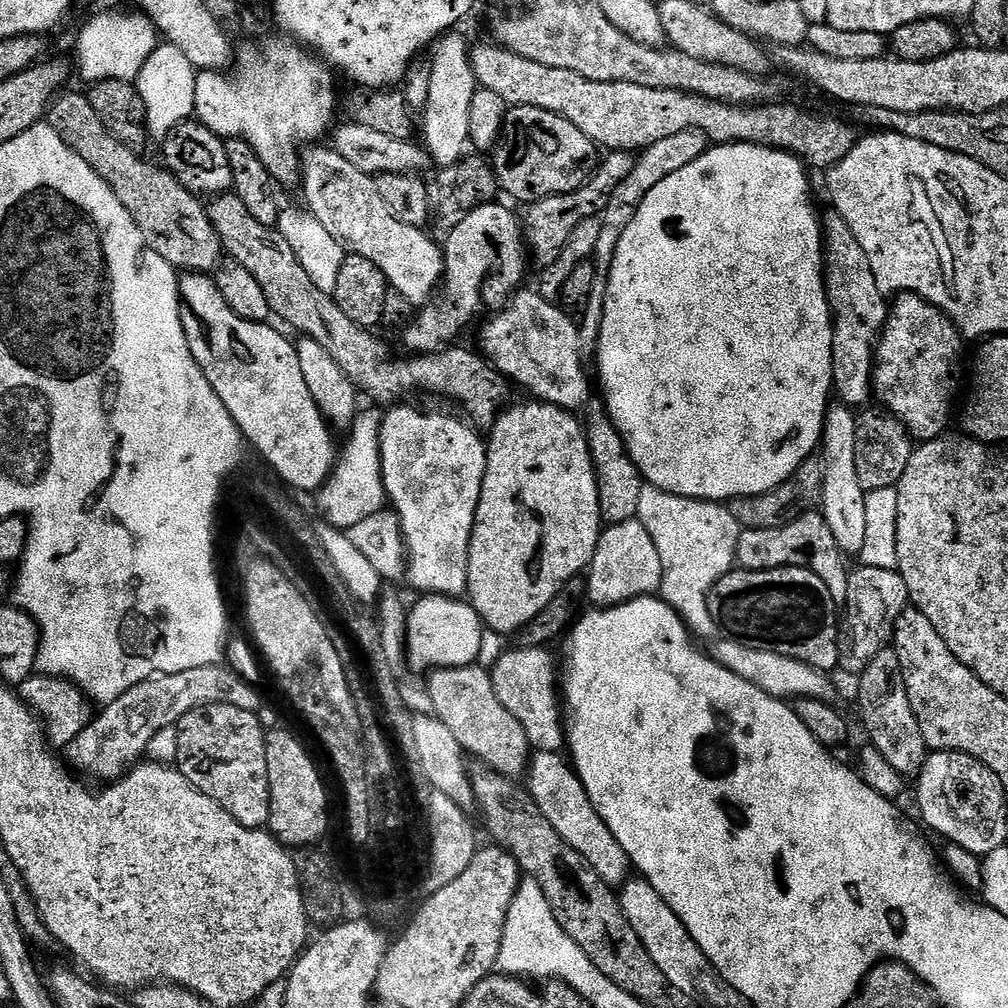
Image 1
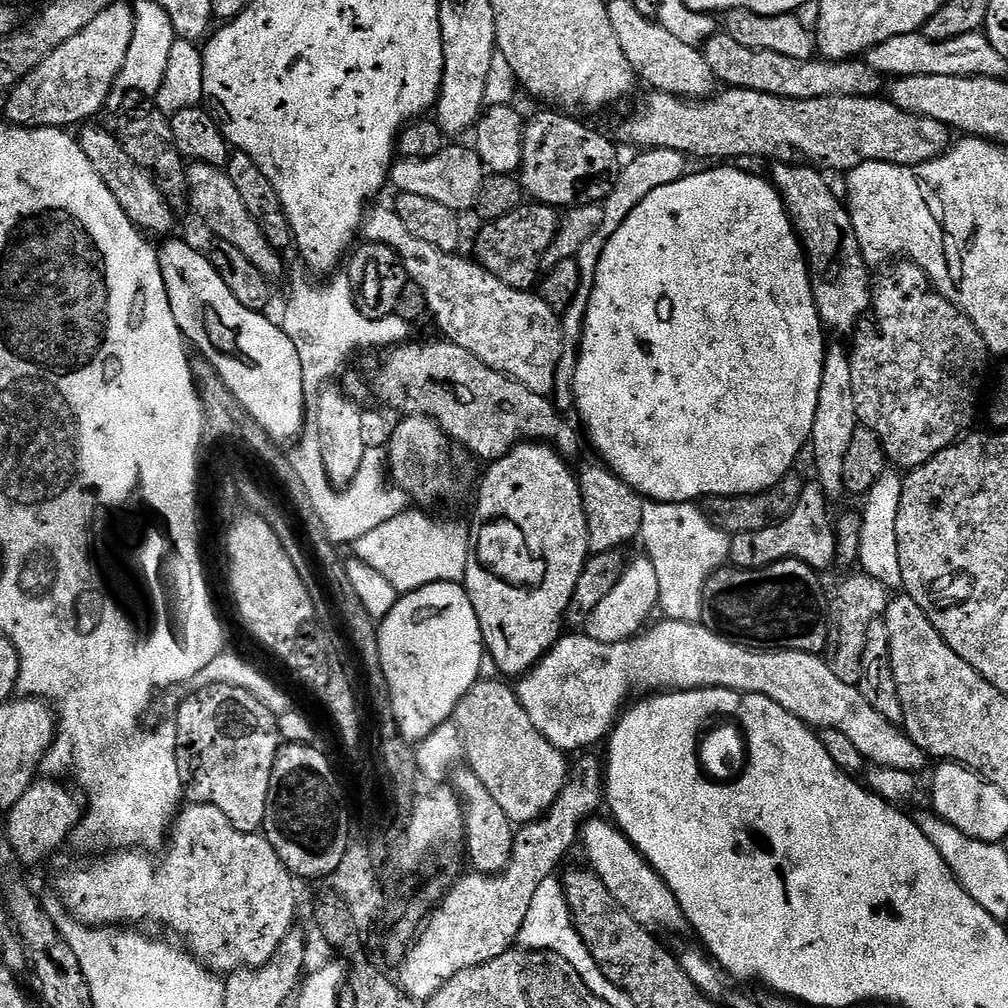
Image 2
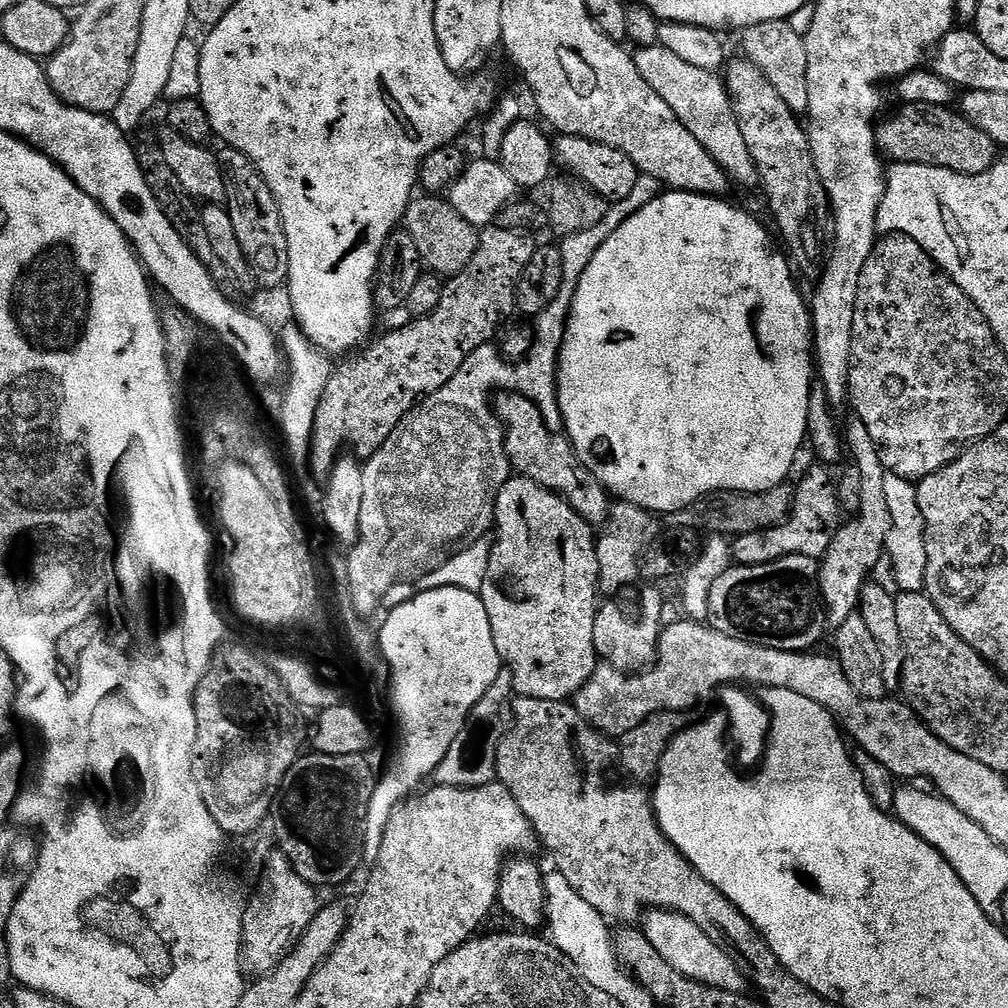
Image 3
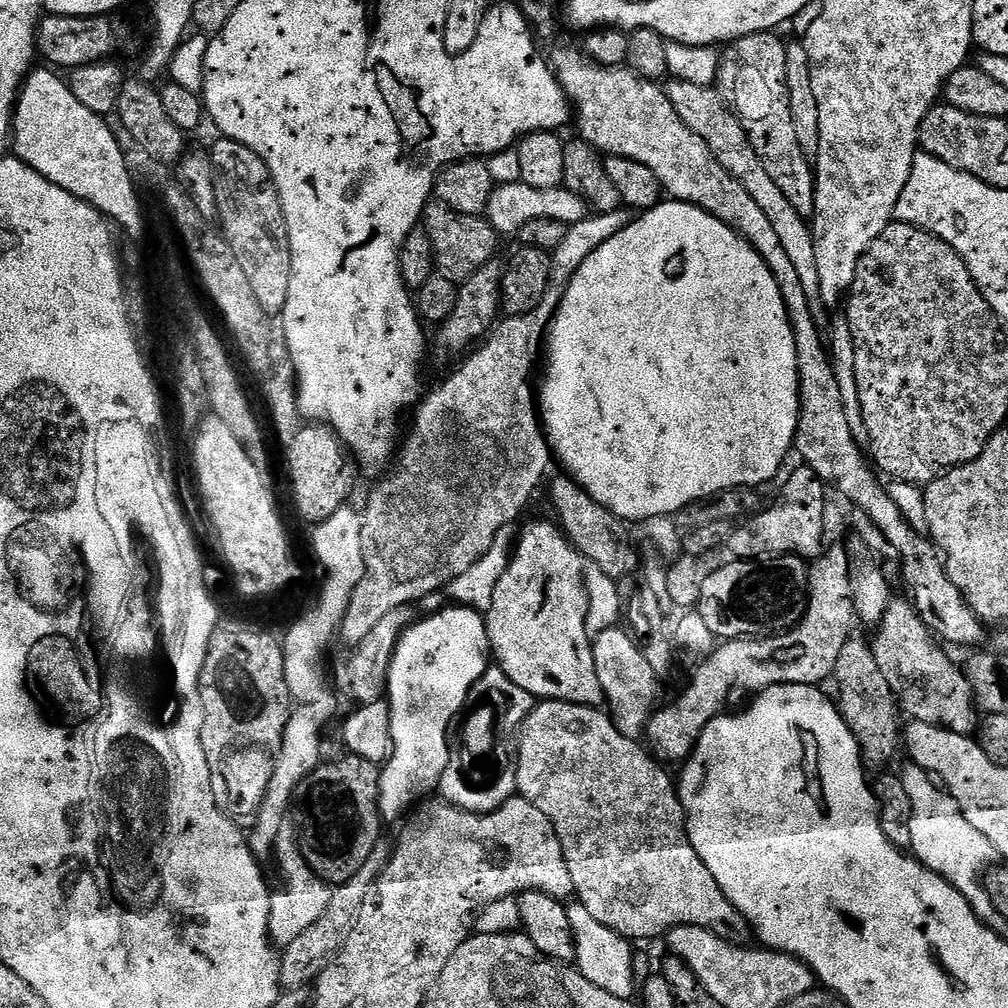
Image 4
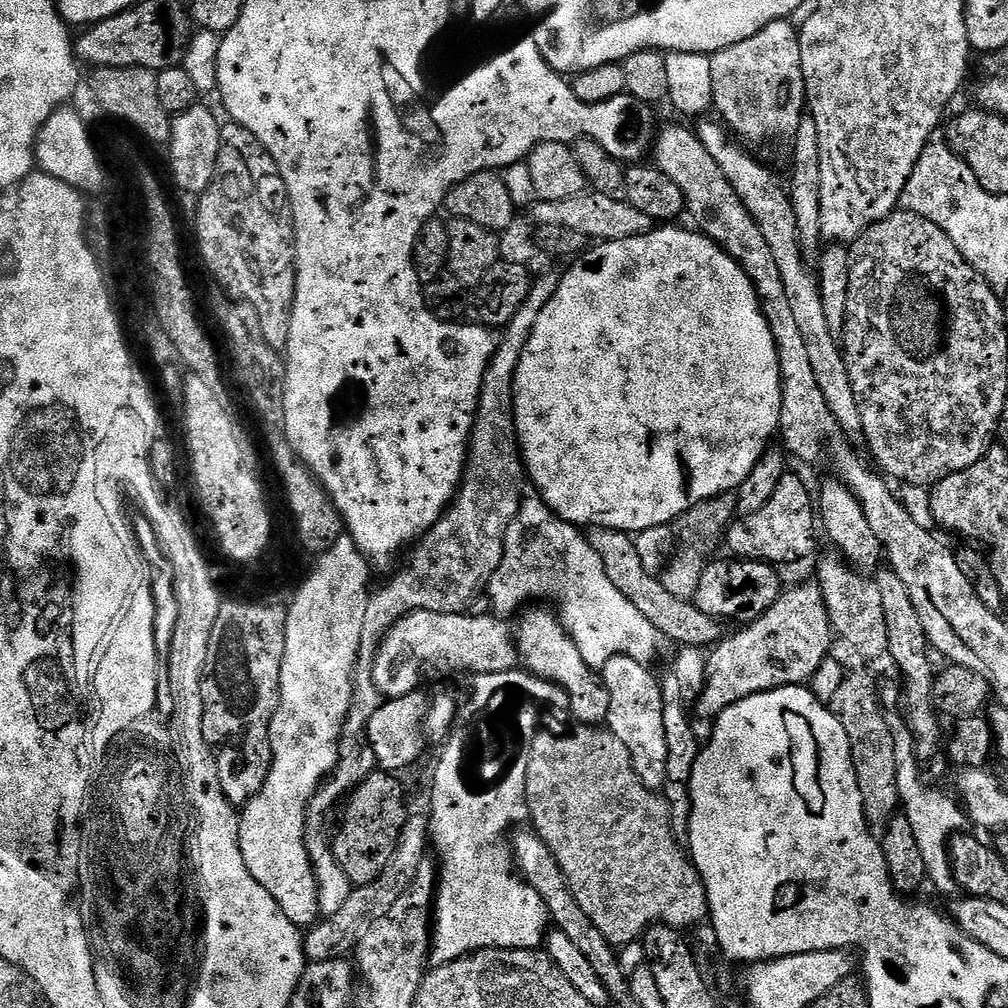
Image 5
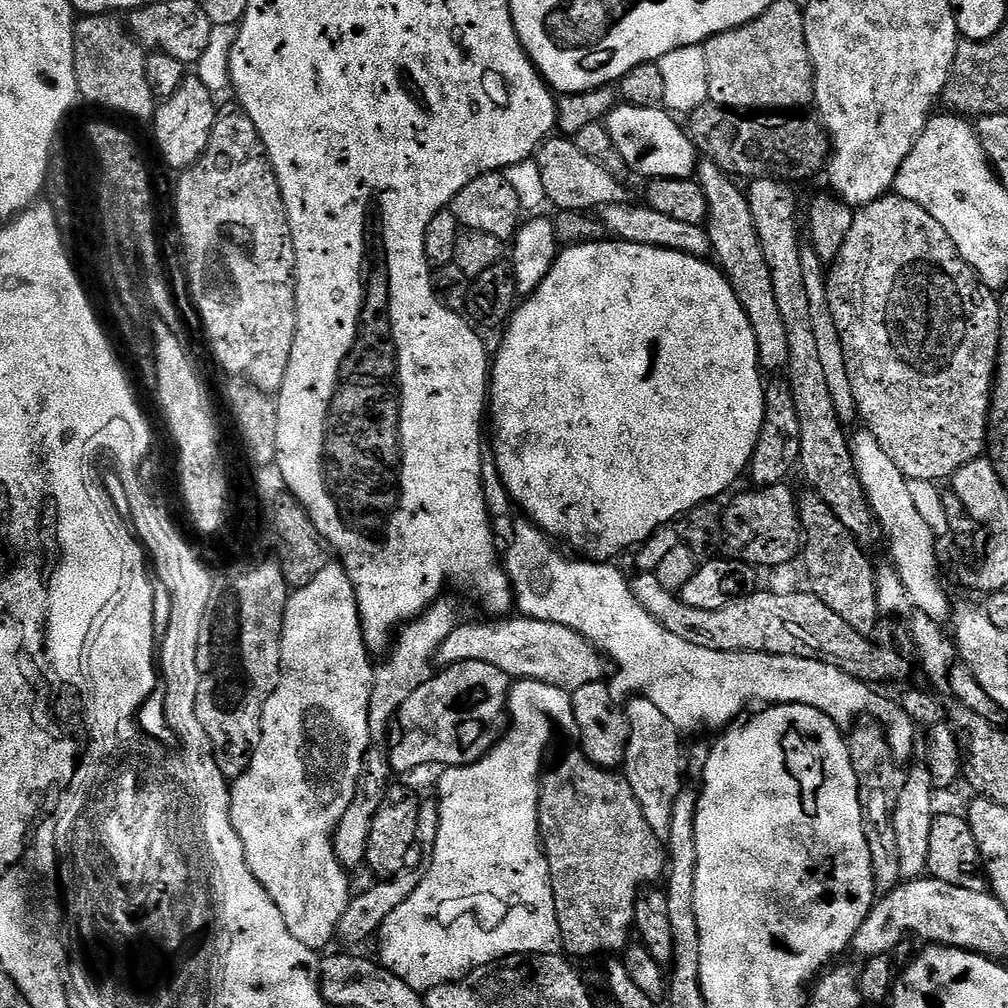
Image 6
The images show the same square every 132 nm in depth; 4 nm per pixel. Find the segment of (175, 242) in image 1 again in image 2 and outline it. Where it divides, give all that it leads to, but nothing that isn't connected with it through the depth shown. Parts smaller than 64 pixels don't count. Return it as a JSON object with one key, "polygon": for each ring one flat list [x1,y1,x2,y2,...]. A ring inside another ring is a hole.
{"polygon":[[86,124,79,129,79,132,81,131,80,136,78,135,79,146,86,154,87,160,91,162,92,168,102,178,102,182,106,182,114,198,118,198,118,206,122,206,126,218,130,218,130,222,145,234,153,232,156,236,165,235,164,237,172,234,167,232,175,230,177,213,168,205,168,199,164,197,162,190,158,190,152,175,142,170,142,166,138,166,138,162,134,162,130,154,126,154,126,150,122,150,119,139,113,133,111,136,104,129,94,125]]}

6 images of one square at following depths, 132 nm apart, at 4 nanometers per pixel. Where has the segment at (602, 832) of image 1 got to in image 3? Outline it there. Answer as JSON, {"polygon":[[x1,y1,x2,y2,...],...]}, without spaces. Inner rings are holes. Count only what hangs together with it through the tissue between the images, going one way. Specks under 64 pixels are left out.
{"polygon":[[653,908,643,913,642,931,650,946,654,946,656,953,666,958,666,962,670,962,678,974,686,974,686,978,714,986,718,990,745,991,746,981,741,965,728,956,722,946,706,938,706,934,702,934,702,929,694,926,690,918,677,912,668,912,665,908]]}

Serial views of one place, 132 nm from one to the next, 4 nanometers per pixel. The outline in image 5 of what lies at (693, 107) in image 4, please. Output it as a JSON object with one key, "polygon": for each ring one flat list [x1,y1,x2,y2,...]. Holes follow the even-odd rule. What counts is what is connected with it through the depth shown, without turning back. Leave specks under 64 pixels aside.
{"polygon":[[704,118,695,125,697,138,706,146,710,158,718,162,718,170,726,174,726,182,734,186,734,194,742,198,742,206,750,210,750,218,758,222,758,230,762,230,762,238,770,245,774,263,782,274,782,282,786,289,794,319,800,327,802,338,806,341,806,350,810,357,810,364,814,366,814,378,826,397,826,406,830,406,830,414,838,422,838,426,848,437,849,441,864,440,862,413,858,411,858,398,854,398,854,386,850,386,850,374,846,370,844,353,838,339,830,332,826,322,825,307,822,306,822,290,815,271,808,269,809,261,799,246,798,223,794,216,794,206,791,205,789,189,767,168,754,160,744,148,735,144,737,141,730,135,729,129,719,119]]}

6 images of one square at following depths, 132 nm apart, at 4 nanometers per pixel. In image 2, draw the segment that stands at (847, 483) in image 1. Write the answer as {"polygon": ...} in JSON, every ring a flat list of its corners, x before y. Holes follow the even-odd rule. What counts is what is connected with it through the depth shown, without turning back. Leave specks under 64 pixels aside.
{"polygon":[[829,343,824,354,822,366,822,390,818,390,818,410,814,414,810,452,816,459,816,476,824,495,829,498,843,497,843,470,846,463,846,449,854,438,854,430,858,426,856,407,854,406,854,374,852,373,852,357,849,349,840,344]]}

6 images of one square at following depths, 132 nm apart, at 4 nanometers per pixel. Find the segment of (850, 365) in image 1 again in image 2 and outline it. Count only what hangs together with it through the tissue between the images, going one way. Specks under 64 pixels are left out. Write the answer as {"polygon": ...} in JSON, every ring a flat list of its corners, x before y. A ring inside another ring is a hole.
{"polygon":[[776,162,771,168,770,179,784,199,788,217,804,248,820,323,825,329,851,334,863,321,860,319,869,315,874,276,858,246,858,234,854,234,845,201,836,197,823,171,796,162]]}

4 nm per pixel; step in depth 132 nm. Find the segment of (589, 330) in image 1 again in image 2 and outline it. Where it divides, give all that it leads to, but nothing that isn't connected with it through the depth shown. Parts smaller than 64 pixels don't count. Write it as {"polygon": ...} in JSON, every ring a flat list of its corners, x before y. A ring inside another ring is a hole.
{"polygon":[[650,148,637,151,635,155,636,157,629,164,627,161,621,167,618,182,614,182,614,190,610,190,610,194,602,202,604,210,602,226,598,226,598,230,594,230,594,235,582,245,582,250,578,250,576,255,575,259,578,262,578,270,582,274,582,282,578,286,578,294,574,294,574,302,570,302,570,306,562,314,560,322,564,335,562,358,560,359,561,369,574,370,578,366,586,310,590,306,590,294,592,287,596,284,598,262,602,258,602,250,606,250,606,242,610,242,610,238,614,238,614,233,618,231,618,226,622,226,622,222,626,222,626,218,630,218,630,214,634,214,634,206,638,206,638,202,642,202,651,192,658,190,658,186,670,186,670,182,678,182,684,176,689,175,689,157,682,155,678,150]]}

